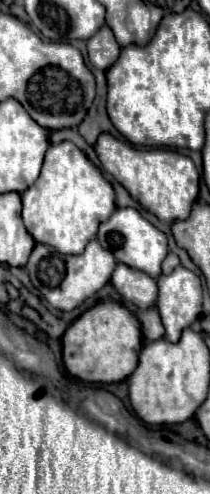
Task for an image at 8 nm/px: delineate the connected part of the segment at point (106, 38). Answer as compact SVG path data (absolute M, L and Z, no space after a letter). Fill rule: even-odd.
M108 25L100 27L98 33L88 39L88 57L92 65L98 69L106 71L118 59L118 53L120 53L120 45L116 43L114 33Z

